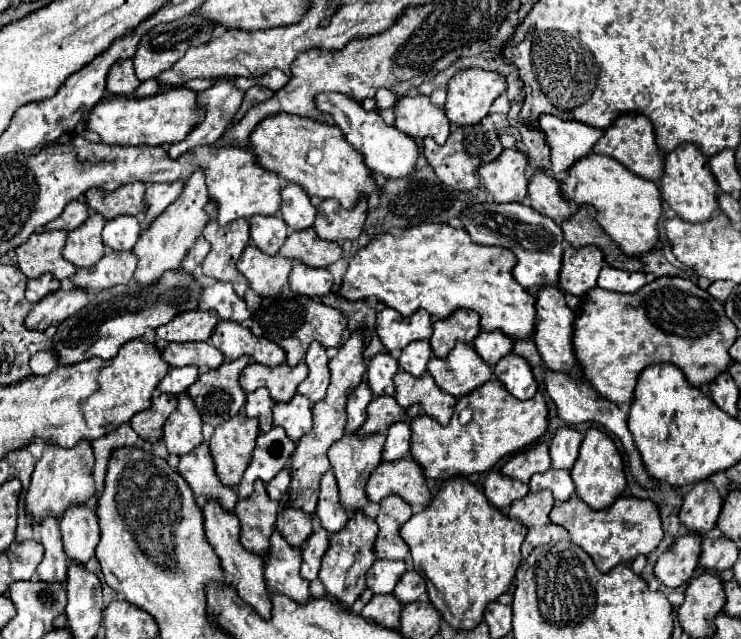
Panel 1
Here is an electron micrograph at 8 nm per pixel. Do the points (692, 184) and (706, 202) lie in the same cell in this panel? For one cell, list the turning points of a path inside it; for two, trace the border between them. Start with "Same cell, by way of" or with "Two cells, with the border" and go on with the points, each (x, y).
Same cell, by way of (702, 193)

